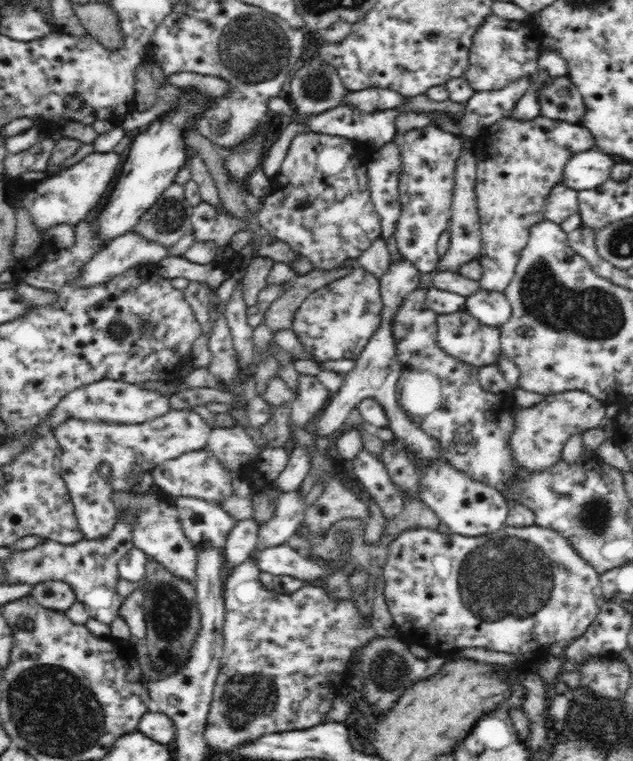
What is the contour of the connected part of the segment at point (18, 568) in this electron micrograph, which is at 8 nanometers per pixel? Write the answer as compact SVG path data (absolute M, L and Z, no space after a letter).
M117 512L116 524L106 538L100 540L82 539L70 545L42 540L32 550L13 550L8 560L3 560L3 584L29 584L34 586L40 582L61 580L67 582L74 591L78 602L85 607L90 617L109 625L119 614L119 608L124 602L116 586L120 575L118 562L132 550L131 512Z

